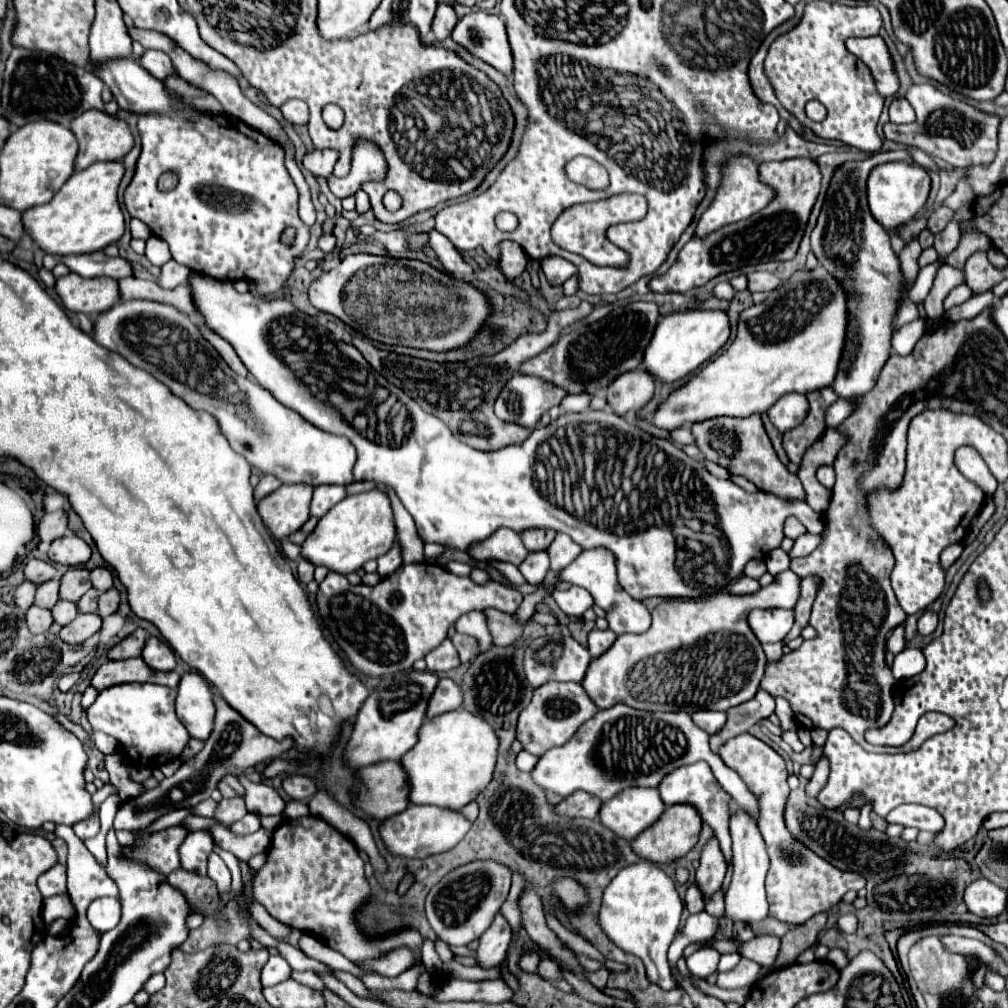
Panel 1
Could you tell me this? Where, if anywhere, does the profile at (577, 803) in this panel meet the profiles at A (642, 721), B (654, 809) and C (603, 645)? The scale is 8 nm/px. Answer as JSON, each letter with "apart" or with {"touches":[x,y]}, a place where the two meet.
{"A":{"touches":[585,792]},"B":{"touches":[599,809]},"C":"apart"}

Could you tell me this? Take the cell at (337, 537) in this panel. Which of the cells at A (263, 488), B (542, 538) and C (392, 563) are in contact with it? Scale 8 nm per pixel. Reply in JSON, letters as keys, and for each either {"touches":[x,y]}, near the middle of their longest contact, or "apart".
{"A":"apart","B":"apart","C":{"touches":[386,552]}}

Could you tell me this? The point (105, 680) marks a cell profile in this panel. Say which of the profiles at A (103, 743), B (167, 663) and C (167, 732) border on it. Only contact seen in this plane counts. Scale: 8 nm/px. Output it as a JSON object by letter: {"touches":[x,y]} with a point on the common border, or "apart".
{"A":"apart","B":{"touches":[153,668]},"C":{"touches":[138,682]}}

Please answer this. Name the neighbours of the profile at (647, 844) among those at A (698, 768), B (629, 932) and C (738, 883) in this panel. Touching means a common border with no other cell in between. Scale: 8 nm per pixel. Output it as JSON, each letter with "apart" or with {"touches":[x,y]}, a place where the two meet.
{"A":{"touches":[689,804]},"B":{"touches":[650,861]},"C":"apart"}

